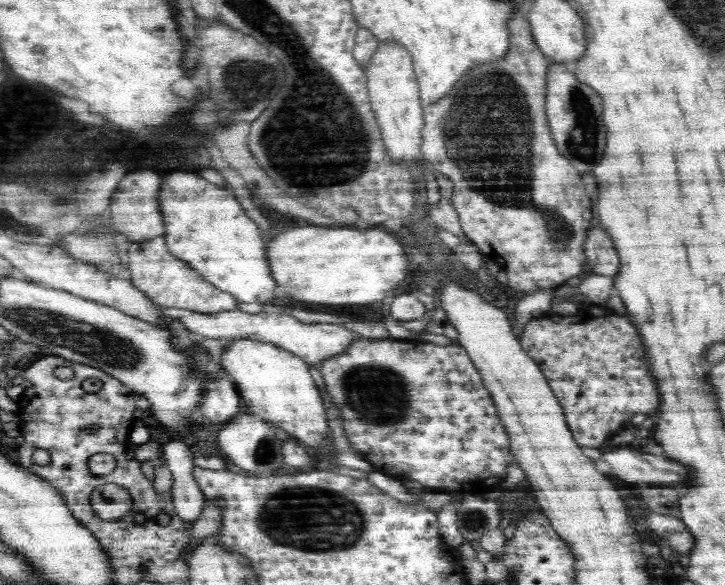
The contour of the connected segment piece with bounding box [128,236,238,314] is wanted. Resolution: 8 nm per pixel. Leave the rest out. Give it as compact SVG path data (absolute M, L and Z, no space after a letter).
M164 236L147 241L134 242L128 249L128 264L132 284L152 302L168 308L186 309L200 314L214 314L234 310L238 304L235 296L210 284L197 270L167 249Z

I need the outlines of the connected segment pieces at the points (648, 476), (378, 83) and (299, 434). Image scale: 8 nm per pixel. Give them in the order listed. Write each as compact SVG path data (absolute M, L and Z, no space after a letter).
M630 448L606 452L597 462L600 460L608 464L613 476L626 482L654 482L658 486L658 482L682 482L690 474L686 466L670 462L664 456L640 454Z
M380 41L365 72L371 109L384 136L384 146L387 152L391 152L391 160L407 160L411 168L419 162L424 163L420 156L425 124L424 105L410 52L399 41Z
M248 338L226 341L225 344L226 347L220 354L220 366L239 392L244 411L258 415L275 427L290 432L297 442L302 440L304 444L314 448L328 446L324 440L328 436L328 422L324 414L326 408L322 404L316 378L311 375L310 368L304 359L272 343L257 342Z

